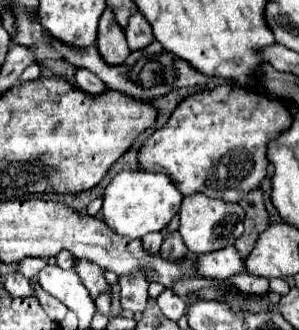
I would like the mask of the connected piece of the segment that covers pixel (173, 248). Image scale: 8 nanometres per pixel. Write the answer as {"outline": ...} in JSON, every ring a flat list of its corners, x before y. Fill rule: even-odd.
{"outline":[[179,231,167,233,167,237,163,239,163,245,161,245,161,253,165,257,169,257,169,259,179,259,179,257,187,257,189,255]]}

